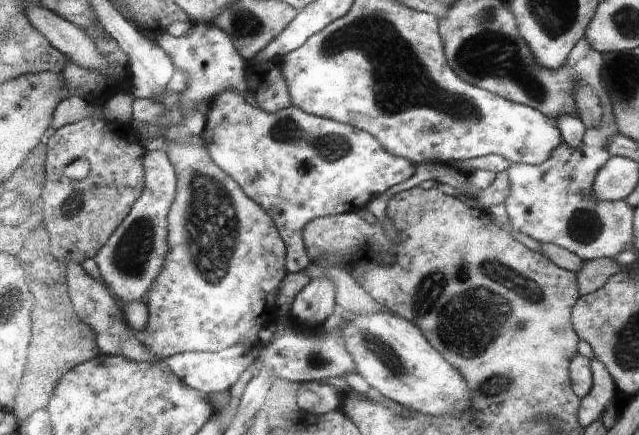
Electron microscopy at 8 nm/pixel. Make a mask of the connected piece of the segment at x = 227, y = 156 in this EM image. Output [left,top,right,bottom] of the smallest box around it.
[203,92,418,273]

